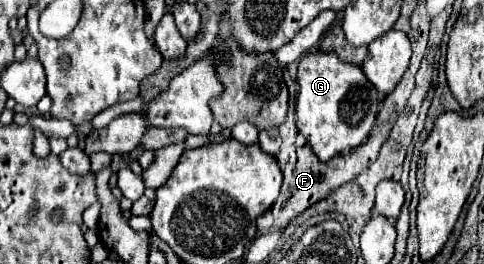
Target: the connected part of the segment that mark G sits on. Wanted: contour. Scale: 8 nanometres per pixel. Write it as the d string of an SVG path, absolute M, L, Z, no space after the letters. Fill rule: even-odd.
M311 52L299 62L297 84L297 128L307 138L319 160L331 160L335 154L345 154L347 150L353 150L353 146L365 142L379 112L379 92L367 82L367 76L359 66L339 60L335 52Z

